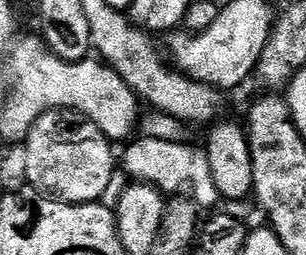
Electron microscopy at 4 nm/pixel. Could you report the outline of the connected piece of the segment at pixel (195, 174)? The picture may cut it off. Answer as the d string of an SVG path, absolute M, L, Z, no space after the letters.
M148 136L133 139L123 156L120 156L120 166L129 179L137 183L151 184L164 194L189 195L190 199L201 209L212 208L221 201L219 191L212 179L208 156L203 147L186 144L181 140L166 141Z

